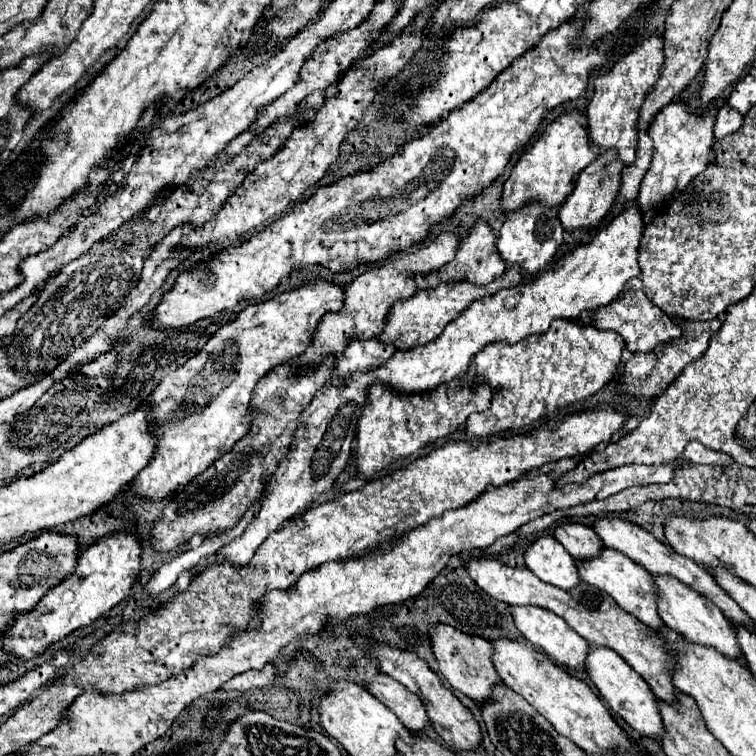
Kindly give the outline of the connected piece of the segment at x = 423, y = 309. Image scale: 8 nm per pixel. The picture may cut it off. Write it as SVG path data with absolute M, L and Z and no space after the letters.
M510 267L506 269L504 275L496 277L496 281L488 283L486 287L478 287L472 283L442 283L430 291L416 291L416 295L412 295L410 299L404 299L392 305L390 315L386 317L386 327L380 335L376 335L376 339L382 343L392 343L396 349L412 349L418 345L426 345L434 341L444 331L444 327L450 321L454 321L472 301L486 295L494 295L498 289L518 285L520 281L524 281L520 271L516 267Z

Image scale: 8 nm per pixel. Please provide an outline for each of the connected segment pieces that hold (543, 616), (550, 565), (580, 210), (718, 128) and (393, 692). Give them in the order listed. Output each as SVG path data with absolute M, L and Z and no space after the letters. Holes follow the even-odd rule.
M510 607L510 611L512 611L512 617L514 617L518 631L532 645L542 649L550 659L564 665L566 669L576 669L576 671L586 669L586 655L590 651L590 645L576 631L572 631L562 617L558 617L552 611L546 611L542 607Z
M540 535L526 549L524 559L526 567L544 583L550 583L566 591L582 583L576 561L552 535Z
M608 151L604 155L600 155L594 163L590 163L578 177L574 191L566 197L566 201L562 203L558 217L562 221L564 231L576 231L576 229L596 229L602 219L610 213L618 189L620 189L620 179L622 179L622 169L624 165L618 161L614 151ZM608 161L608 165L606 165Z
M724 105L724 107L718 111L718 115L716 115L716 123L714 123L714 139L720 141L720 139L724 139L726 135L738 131L738 129L742 127L742 121L744 121L744 117L742 117L736 109Z
M380 673L372 683L366 687L378 701L382 701L390 711L396 713L396 717L406 725L408 731L420 733L422 729L430 727L432 721L428 721L428 713L424 709L424 703L416 693L412 695L410 689L406 689L396 679Z

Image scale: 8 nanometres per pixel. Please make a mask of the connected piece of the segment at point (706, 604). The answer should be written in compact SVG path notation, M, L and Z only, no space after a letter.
M652 575L652 577L656 579L658 591L660 591L660 601L658 601L660 617L664 619L664 623L672 631L682 635L688 643L710 645L716 651L724 653L724 657L734 659L740 665L744 665L744 659L740 657L740 645L736 645L736 629L732 627L732 623L724 617L724 613L710 599L692 591L692 587L680 583L674 577L668 577L668 575Z

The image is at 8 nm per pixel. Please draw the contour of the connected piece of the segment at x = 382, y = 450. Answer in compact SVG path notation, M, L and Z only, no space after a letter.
M468 371L466 377L452 379L446 385L440 385L428 393L416 395L416 397L398 397L380 383L374 383L364 407L364 413L358 421L358 433L356 433L356 469L364 477L372 479L376 473L392 465L394 461L400 461L430 443L448 437L450 433L458 431L470 413L485 411L490 405L492 393L486 383L472 389L474 385L474 373Z

